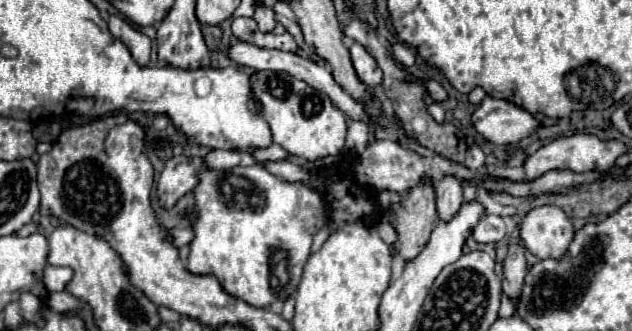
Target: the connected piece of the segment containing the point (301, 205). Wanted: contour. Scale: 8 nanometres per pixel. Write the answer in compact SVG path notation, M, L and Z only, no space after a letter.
M258 165L204 169L198 173L198 179L200 181L194 187L194 239L190 241L186 269L194 275L216 277L226 293L246 301L252 307L266 307L276 299L286 301L290 295L294 295L300 285L304 263L310 255L310 245L314 239L312 229L320 229L320 225L324 225L324 197L302 183L282 181Z

